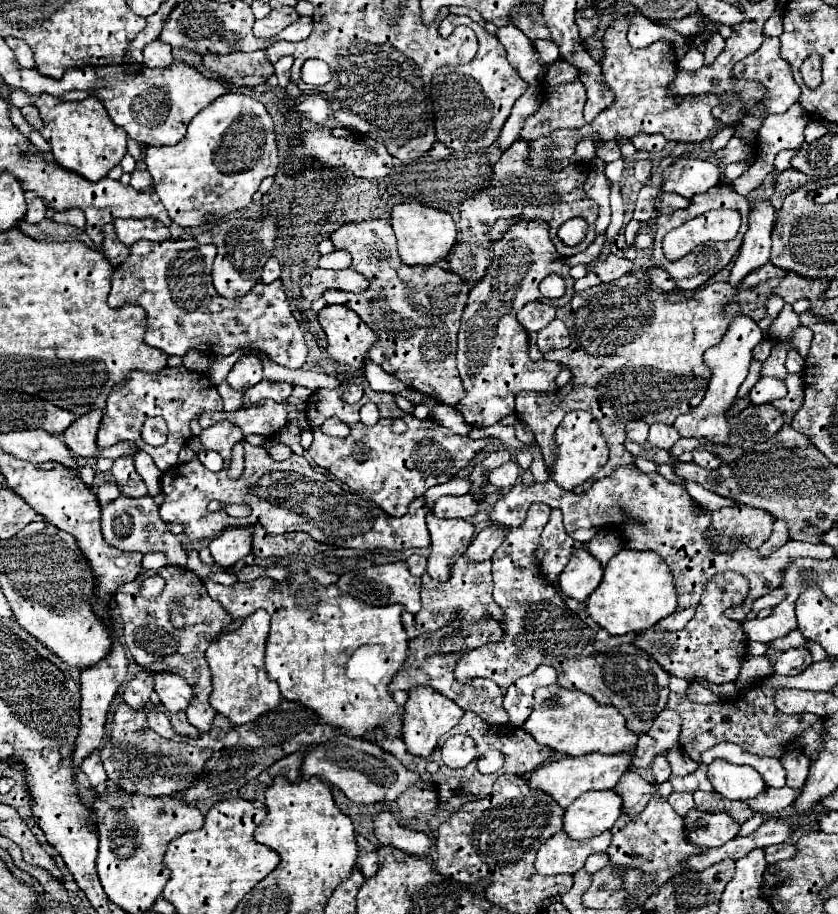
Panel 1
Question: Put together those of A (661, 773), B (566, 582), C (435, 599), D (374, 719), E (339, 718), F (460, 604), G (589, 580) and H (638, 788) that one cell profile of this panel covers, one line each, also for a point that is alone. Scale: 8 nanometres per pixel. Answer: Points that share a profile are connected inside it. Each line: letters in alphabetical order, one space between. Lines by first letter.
A
B G
C F
D E
H

